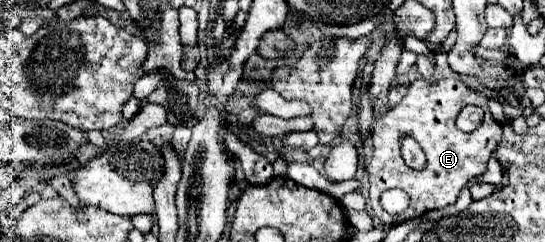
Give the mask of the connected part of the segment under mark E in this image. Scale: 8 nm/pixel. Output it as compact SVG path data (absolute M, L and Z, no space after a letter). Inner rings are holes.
M455 77L439 79L435 85L429 85L423 79L413 81L405 97L399 101L399 105L395 105L385 115L381 115L373 125L373 133L371 133L373 157L367 167L367 173L371 181L371 207L375 217L379 217L381 223L403 223L407 219L421 217L425 211L453 205L461 189L467 185L467 181L487 171L487 161L501 141L501 131L503 131L501 125L495 123L495 119L489 113L487 99L481 93L475 93L469 87L465 87L459 79ZM469 103L485 111L485 119L475 129L475 133L463 133L455 127L455 117ZM405 135L411 135L417 143L421 143L427 155L425 169L415 171L403 163L401 137ZM395 187L405 191L411 203L403 213L389 215L381 207L379 197L383 191L395 189Z

